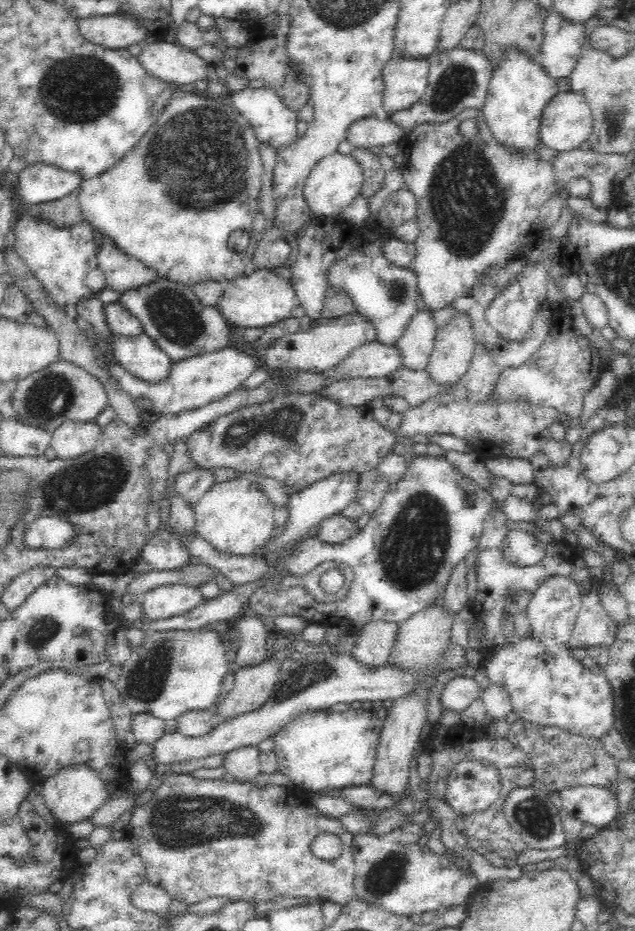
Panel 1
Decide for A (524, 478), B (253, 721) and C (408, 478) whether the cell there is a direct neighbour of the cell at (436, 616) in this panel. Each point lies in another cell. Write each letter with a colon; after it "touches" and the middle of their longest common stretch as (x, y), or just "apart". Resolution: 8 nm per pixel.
A: apart
B: touches (420, 666)
C: touches (422, 609)

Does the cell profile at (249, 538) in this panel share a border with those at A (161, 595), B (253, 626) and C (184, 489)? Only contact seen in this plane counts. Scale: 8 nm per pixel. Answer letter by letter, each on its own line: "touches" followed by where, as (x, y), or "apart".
A: apart
B: apart
C: touches (204, 493)

